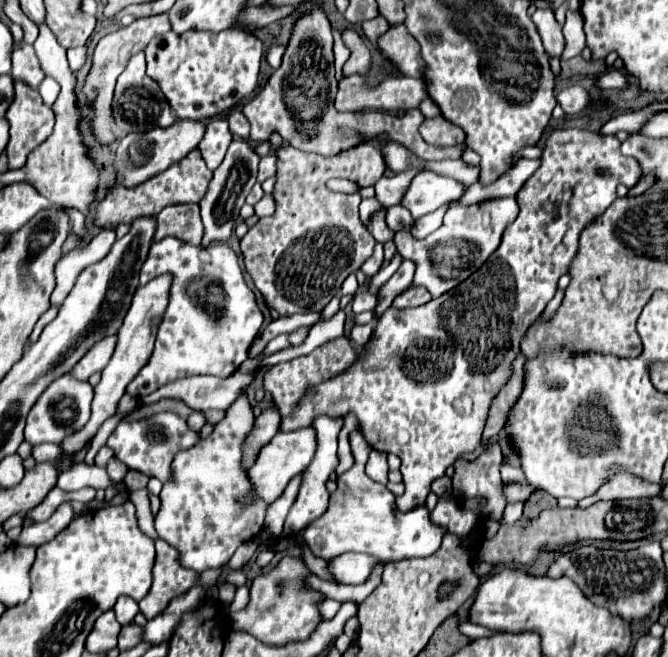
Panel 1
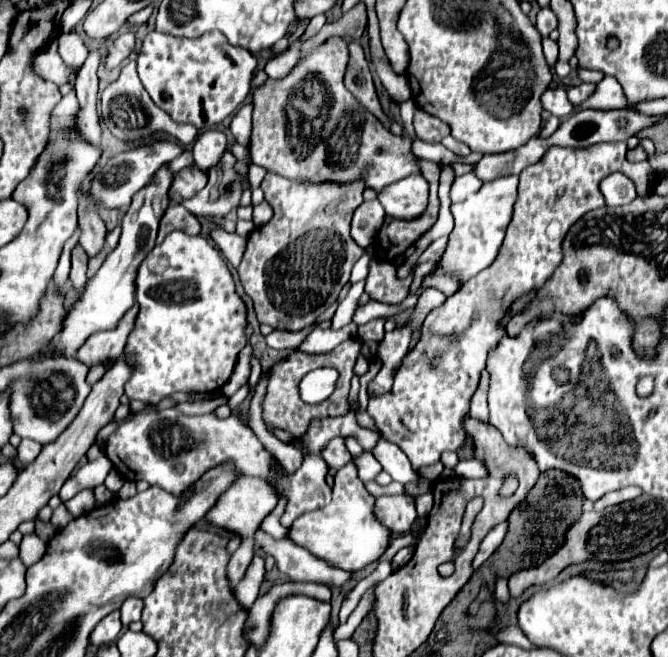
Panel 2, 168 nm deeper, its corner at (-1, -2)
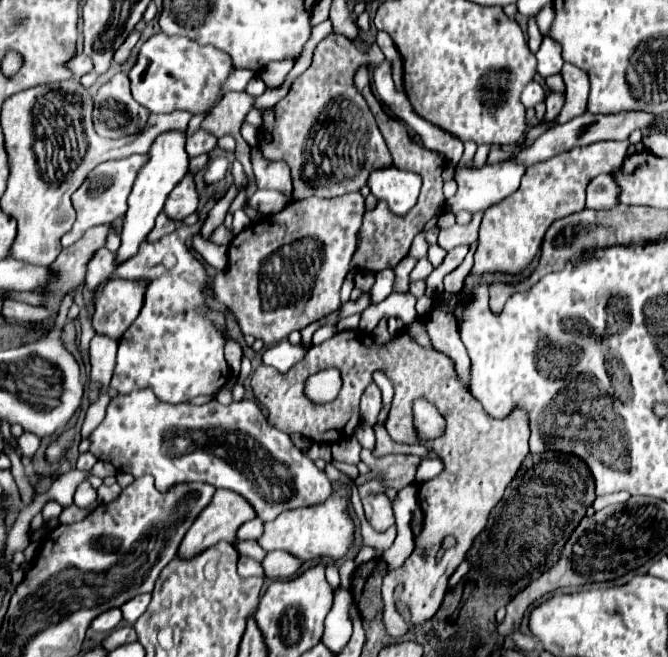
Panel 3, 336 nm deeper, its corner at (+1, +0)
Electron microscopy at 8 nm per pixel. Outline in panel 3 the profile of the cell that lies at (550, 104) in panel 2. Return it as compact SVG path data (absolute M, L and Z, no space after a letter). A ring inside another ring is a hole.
M535 81L527 83L527 87L523 89L523 95L521 95L521 103L525 105L525 109L531 109L541 101L545 101L545 89Z

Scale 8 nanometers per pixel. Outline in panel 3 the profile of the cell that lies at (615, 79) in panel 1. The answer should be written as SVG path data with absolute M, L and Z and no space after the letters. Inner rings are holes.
M549 93L547 99L545 99L545 105L547 105L547 109L545 109L545 121L555 119L559 115L563 103L565 103L565 95L563 93Z

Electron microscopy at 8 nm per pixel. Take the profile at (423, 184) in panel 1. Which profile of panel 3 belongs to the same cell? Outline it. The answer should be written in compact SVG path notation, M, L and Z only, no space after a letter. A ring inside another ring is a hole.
M391 165L373 171L367 185L371 193L377 199L383 199L395 215L405 215L417 203L421 177L417 173L403 171Z

